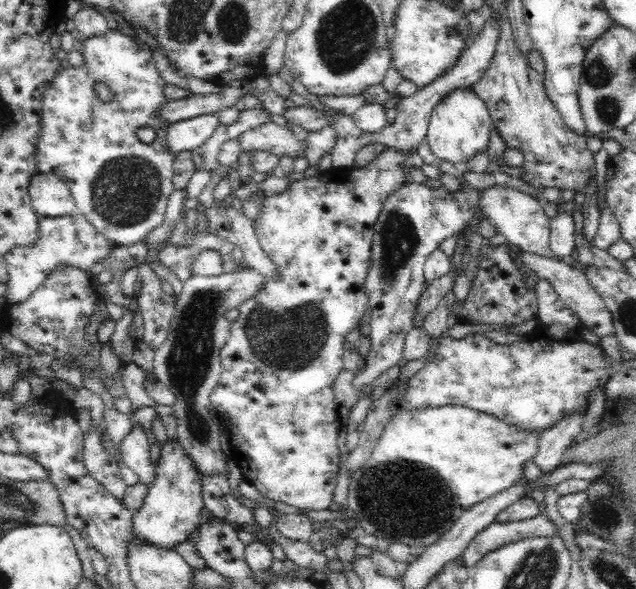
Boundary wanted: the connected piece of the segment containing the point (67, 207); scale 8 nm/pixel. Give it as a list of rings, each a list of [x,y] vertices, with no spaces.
[[[36,172],[28,181],[30,204],[39,219],[76,212],[75,202],[60,176]]]

